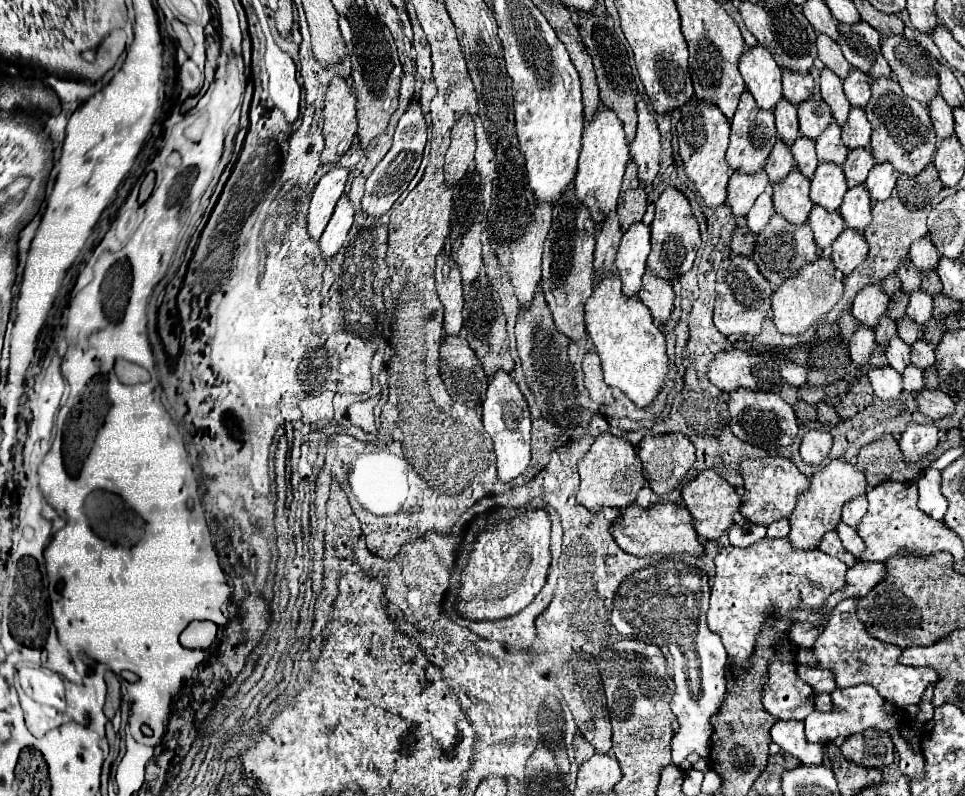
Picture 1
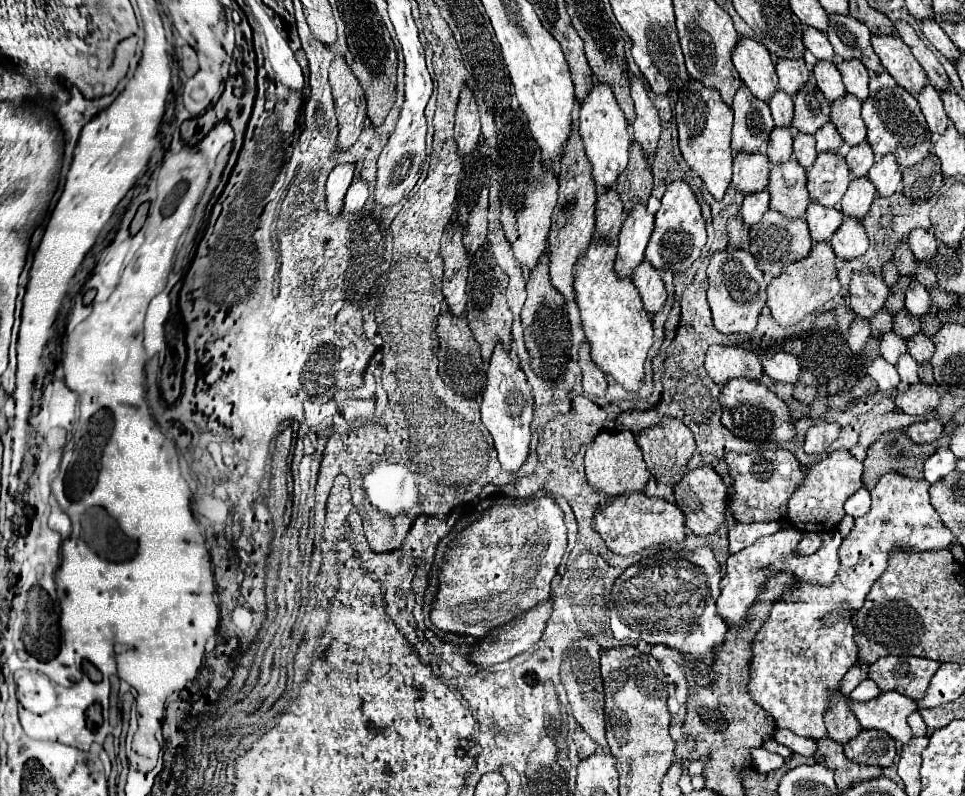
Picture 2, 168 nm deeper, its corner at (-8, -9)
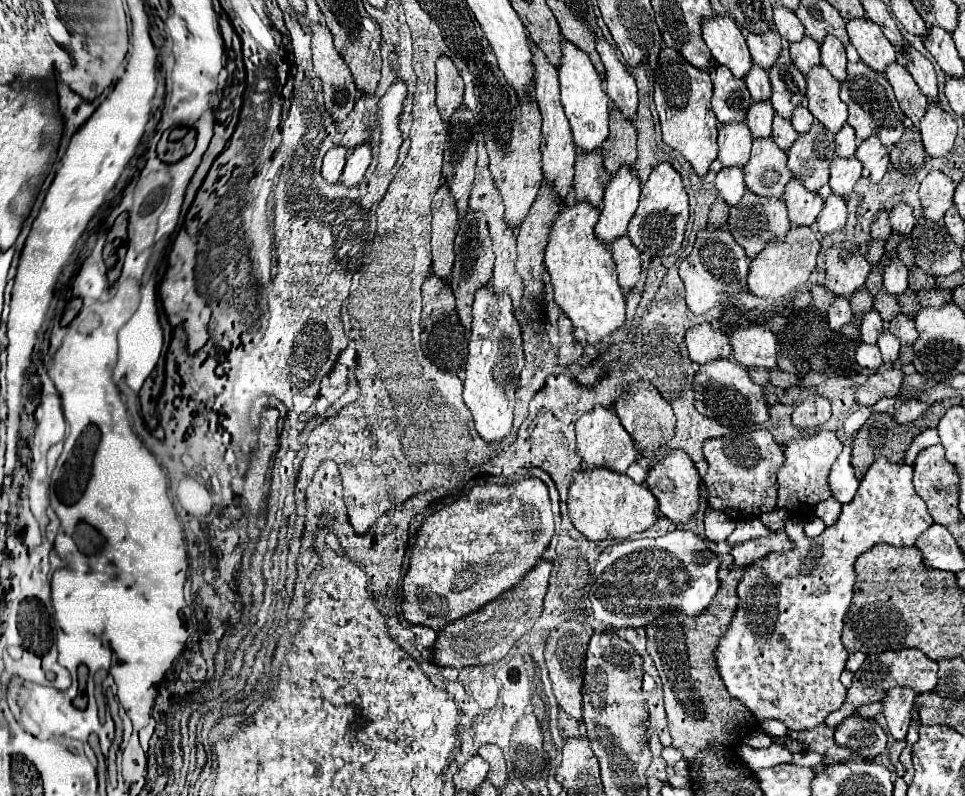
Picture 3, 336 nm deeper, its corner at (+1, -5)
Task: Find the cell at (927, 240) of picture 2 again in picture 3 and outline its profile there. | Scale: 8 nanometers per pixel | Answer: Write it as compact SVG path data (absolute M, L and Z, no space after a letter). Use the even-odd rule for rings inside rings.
M898 205L896 209L890 211L890 225L896 233L900 235L910 235L914 225L916 225L916 219L912 215L912 209L902 209L902 205Z

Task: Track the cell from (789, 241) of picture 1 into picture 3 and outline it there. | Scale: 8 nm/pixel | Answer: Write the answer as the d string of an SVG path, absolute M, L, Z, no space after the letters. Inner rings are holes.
M746 191L746 197L742 197L740 205L730 209L730 219L728 219L728 231L736 239L736 243L746 251L748 259L758 257L768 243L772 241L784 241L788 231L790 231L790 221L788 221L788 211L782 199L776 197L758 197L750 191Z

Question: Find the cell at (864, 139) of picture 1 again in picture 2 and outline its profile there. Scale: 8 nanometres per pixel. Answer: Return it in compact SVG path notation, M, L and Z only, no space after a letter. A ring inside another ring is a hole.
M845 95L843 101L831 103L831 121L841 133L847 145L859 145L865 141L865 123L861 119L861 101L853 95Z

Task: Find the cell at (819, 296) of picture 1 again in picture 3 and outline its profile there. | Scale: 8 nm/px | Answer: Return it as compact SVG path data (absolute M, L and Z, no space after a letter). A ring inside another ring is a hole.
M792 227L786 241L766 245L766 249L750 261L750 273L748 273L748 287L756 297L768 299L772 303L782 301L786 295L794 295L802 289L802 285L810 279L810 275L816 271L816 259L820 253L820 241L818 235L810 227Z

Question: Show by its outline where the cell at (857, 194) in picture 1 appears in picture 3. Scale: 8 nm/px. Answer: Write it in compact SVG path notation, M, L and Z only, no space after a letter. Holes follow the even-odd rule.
M836 157L830 163L830 189L842 199L846 199L854 191L860 177L862 177L862 163L856 157L852 159Z

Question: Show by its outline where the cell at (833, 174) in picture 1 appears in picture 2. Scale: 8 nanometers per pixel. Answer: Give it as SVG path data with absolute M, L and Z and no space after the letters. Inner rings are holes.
M817 153L815 163L807 169L809 197L825 207L835 207L849 185L849 169L841 153Z

